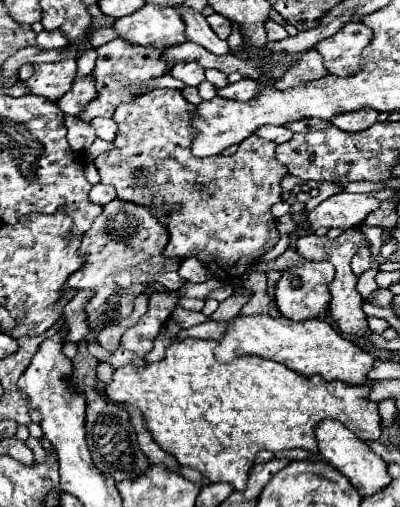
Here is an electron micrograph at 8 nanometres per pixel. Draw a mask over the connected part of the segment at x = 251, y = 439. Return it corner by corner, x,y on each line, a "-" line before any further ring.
179,339
179,341
173,341
167,349
165,349
165,357
161,361
155,361
155,363
145,363
141,367
137,365
125,365
125,367
119,367
115,369
113,373
113,379
109,383
103,385
103,393
105,397
109,397
113,403
119,403
119,405
129,405
129,407
137,407
143,415
143,421
147,425
147,429
151,431
155,443
165,451
165,453
171,453
181,465
185,467
191,467
191,469
197,469
201,471
209,481
217,483
217,481
225,481
229,483
235,491
241,491
245,489
245,483
247,483
247,471
249,467
253,465
255,461
255,455
261,451
261,449
269,449
269,451
281,451
281,449
295,449
295,447
301,447
301,449
307,449
309,453
317,453
317,441
315,441
315,435
313,435
313,427
321,421
321,419
337,419
341,421
349,431
353,431
359,439
363,441
379,441
379,411
377,411
377,403
369,401
367,395
369,395
369,385
345,385
341,381
325,381
317,375
313,377
301,377
299,373
293,373
291,369
287,369
285,365
281,363
275,363
271,359
261,359
257,355
241,355
237,359
233,359
231,363
219,363
213,355
215,347
219,345
219,341
213,341
213,339

